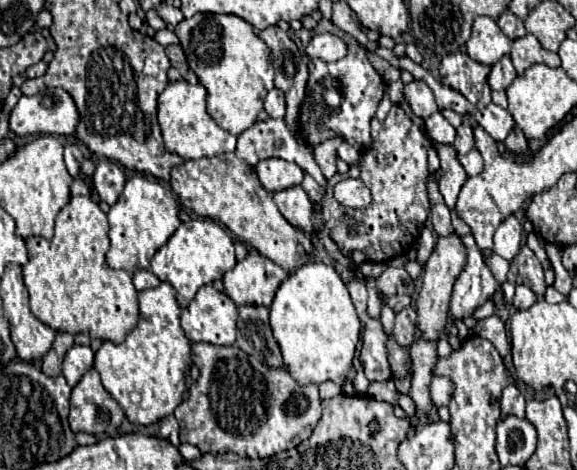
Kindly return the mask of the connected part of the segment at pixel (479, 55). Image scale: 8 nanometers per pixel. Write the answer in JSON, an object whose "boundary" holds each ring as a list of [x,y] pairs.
{"boundary":[[[477,17],[473,23],[471,39],[467,41],[467,53],[471,59],[483,63],[483,65],[495,65],[503,55],[511,53],[511,39],[499,29],[497,21],[491,17]]]}

